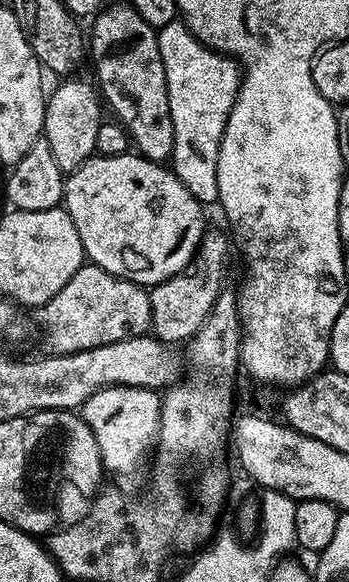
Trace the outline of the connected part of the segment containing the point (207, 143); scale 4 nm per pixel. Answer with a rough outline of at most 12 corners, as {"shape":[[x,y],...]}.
{"shape":[[183,20],[156,38],[174,123],[170,168],[215,206],[242,70]]}

